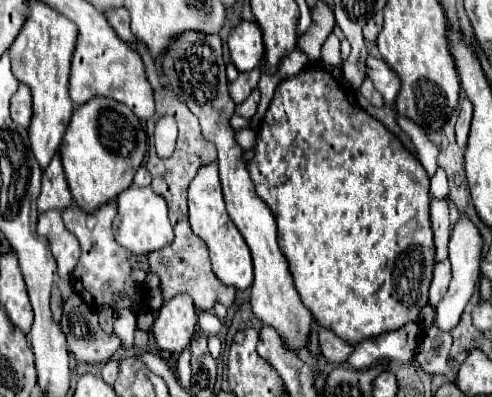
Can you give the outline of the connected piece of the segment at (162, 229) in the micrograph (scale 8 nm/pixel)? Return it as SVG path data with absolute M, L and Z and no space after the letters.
M131 185L117 197L117 217L113 221L113 235L127 251L135 255L145 255L157 251L173 241L173 227L167 215L167 203L151 187Z

